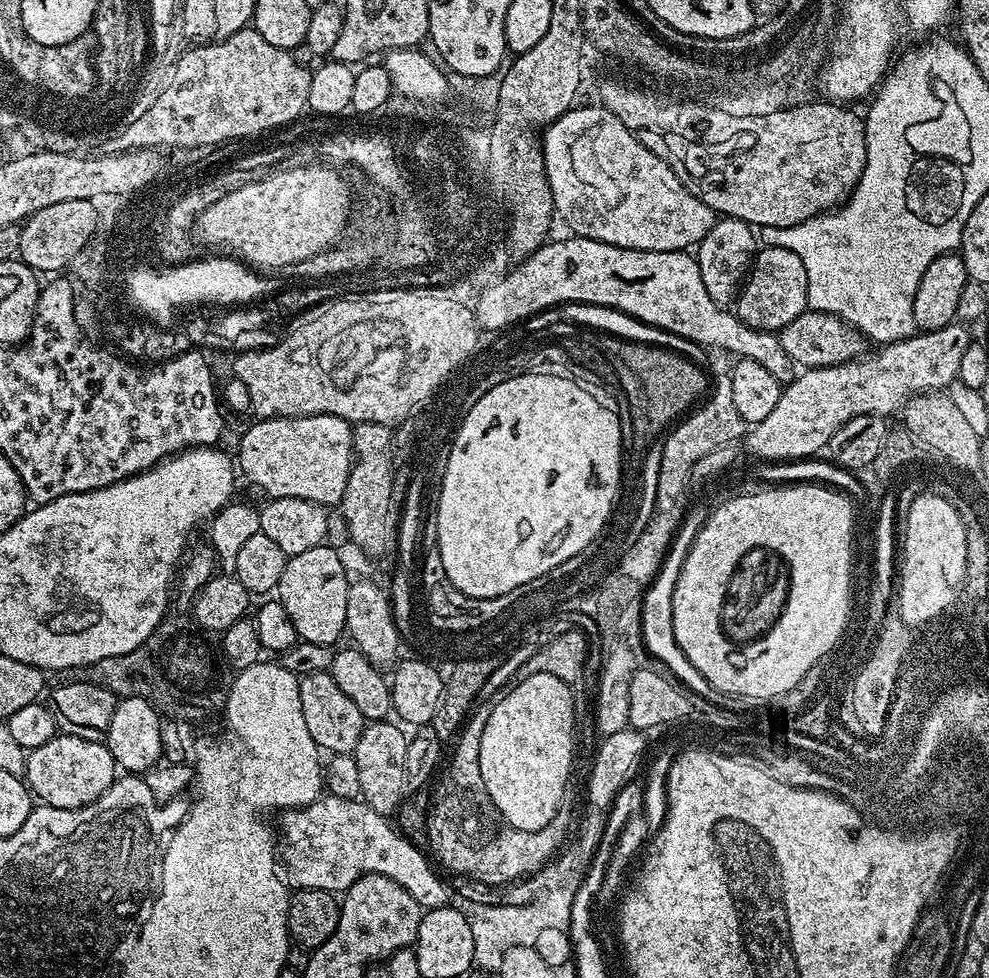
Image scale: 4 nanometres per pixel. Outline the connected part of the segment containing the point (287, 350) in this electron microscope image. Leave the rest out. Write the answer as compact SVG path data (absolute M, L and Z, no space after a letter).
M385 286L379 290L373 290L374 292L364 292L361 296L344 296L341 300L332 300L332 298L326 298L321 304L315 304L313 308L308 308L302 313L299 313L287 325L288 333L281 338L280 344L276 344L273 348L268 348L265 352L259 352L259 350L253 350L251 352L239 353L235 358L236 360L236 376L244 383L244 388L248 391L248 404L252 407L253 417L256 418L271 418L273 416L337 416L343 420L351 422L353 425L362 423L382 423L389 426L401 425L403 419L409 414L409 409L416 409L416 405L420 405L420 401L424 400L428 393L432 391L432 388L436 387L436 384L440 382L445 372L448 372L449 368L452 368L456 361L460 360L465 355L464 348L468 348L468 344L464 344L464 332L472 332L472 317L468 312L464 311L464 308L457 307L457 304L452 304L452 300L444 300L444 296L436 296L436 286L426 286L426 288L420 288L421 286Z

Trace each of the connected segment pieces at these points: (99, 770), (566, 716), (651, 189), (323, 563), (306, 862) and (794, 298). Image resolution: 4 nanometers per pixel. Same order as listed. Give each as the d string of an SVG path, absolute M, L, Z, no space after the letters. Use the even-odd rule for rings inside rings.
M58 734L50 742L27 753L28 765L24 768L26 783L35 799L50 808L84 808L92 804L118 778L116 759L110 754L107 743L77 736Z
M549 672L530 675L494 706L490 718L486 718L486 730L482 730L482 746L479 751L482 782L486 782L486 794L494 798L494 806L518 830L542 830L554 814L562 810L564 791L568 788L568 775L572 772L572 731L578 725L578 716L572 702L572 689L562 678L554 678Z
M593 104L572 107L543 129L545 172L553 192L555 215L559 219L561 216L575 235L622 249L676 252L699 245L716 224L717 213L690 194L669 164L644 146L616 114Z
M329 546L305 550L297 556L289 556L286 570L278 589L280 605L290 614L294 630L300 640L312 640L316 644L335 645L335 640L345 635L346 598L350 577L344 569L344 560Z
M324 794L305 808L281 811L278 819L278 856L283 867L284 864L288 867L288 876L296 888L317 888L333 894L343 894L350 885L358 882L358 878L366 874L382 874L405 888L410 898L414 898L414 902L420 904L421 909L443 908L449 903L449 885L445 881L443 884L436 877L435 870L428 865L428 860L424 857L425 853L404 839L390 823L389 817L379 816L363 799L347 800Z
M768 245L761 247L753 257L747 278L746 286L743 285L739 291L734 312L751 329L777 333L807 311L806 266L792 250Z

